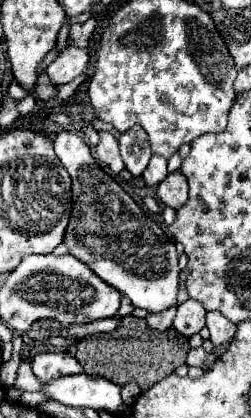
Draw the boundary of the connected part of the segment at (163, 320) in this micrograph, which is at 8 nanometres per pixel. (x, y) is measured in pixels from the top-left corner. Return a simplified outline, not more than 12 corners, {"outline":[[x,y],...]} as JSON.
{"outline":[[175,306],[161,314],[147,314],[145,322],[155,332],[169,330],[175,318]]}

